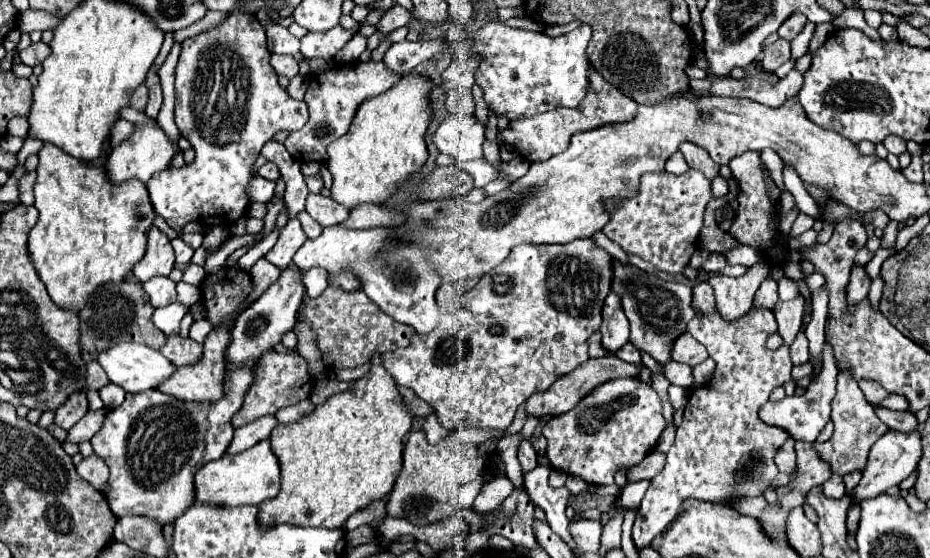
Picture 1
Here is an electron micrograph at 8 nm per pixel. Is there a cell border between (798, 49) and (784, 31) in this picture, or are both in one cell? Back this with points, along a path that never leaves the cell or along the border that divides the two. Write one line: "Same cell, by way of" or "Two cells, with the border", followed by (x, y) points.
Two cells, with the border (791, 42), (792, 39), (794, 39), (794, 37), (798, 36), (798, 33), (802, 32), (802, 29), (807, 25), (808, 22)

